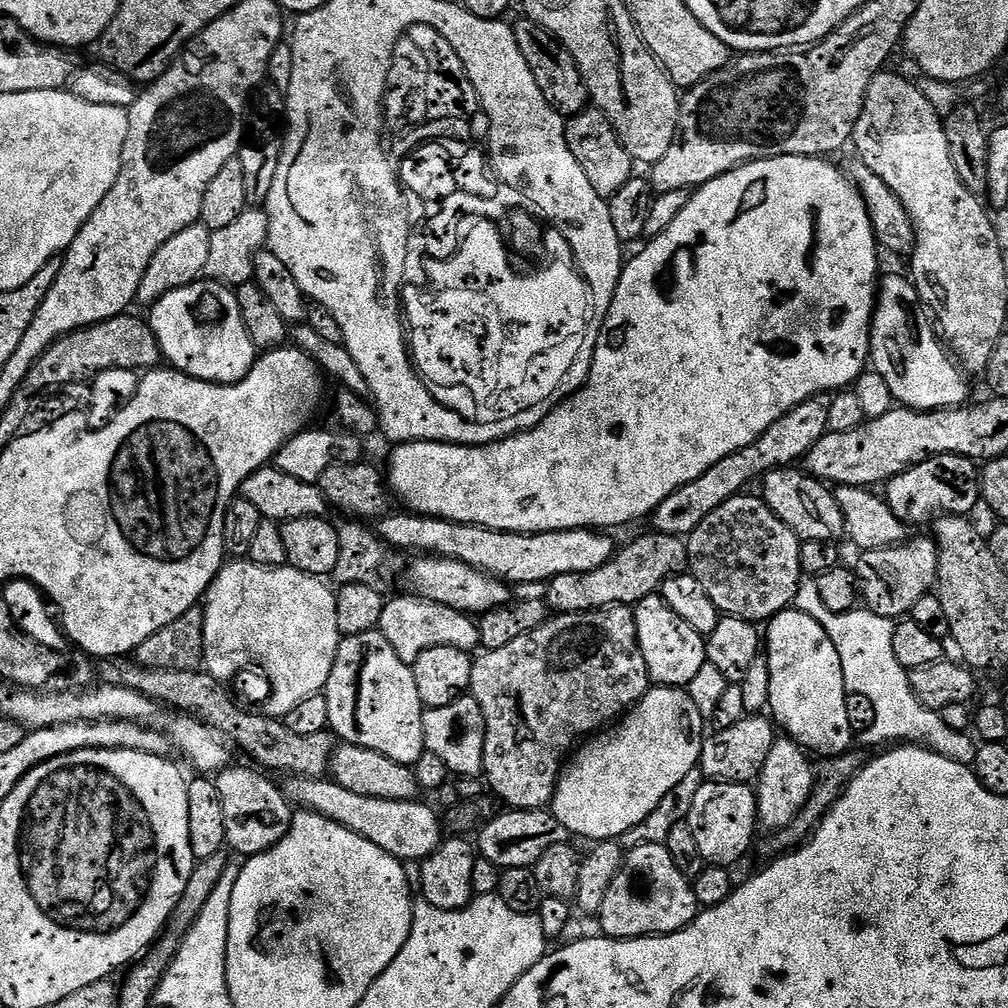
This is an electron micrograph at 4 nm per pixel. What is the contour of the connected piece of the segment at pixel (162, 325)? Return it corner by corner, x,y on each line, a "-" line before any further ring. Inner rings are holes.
201,278
194,284
187,284
151,305
150,323
152,332
160,343
160,355
169,360
171,367
185,376
196,380
207,380
210,384
237,384
244,380
246,374
256,363
258,353
250,342
250,334
246,334
246,326
242,322
242,310
238,310
238,298
235,291
227,284
216,280

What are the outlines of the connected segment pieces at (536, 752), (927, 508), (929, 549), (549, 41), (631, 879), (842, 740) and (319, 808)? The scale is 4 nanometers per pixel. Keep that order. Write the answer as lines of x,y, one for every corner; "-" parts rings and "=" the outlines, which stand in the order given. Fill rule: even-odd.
628,606
556,614
542,626
522,634
522,638
514,638
502,650
477,655
472,666
470,695
482,706
482,718
486,718
482,776
492,787
491,795
512,810
547,809
573,745
635,708
649,687
646,658
642,658
638,646
636,613
=
931,456
930,459
914,465
913,468
907,468
902,474
887,481
882,495
887,500
890,510
894,510
894,514
905,526
920,524
928,519
931,521
941,514
968,516
975,510
976,503
979,505
982,500
980,474
981,469
977,461
965,456
=
920,536
917,540
905,539
893,548
875,548
859,553
860,561
854,564
858,596
869,612
889,618
909,615
918,598
933,591
938,570
938,550
935,539
=
527,18
515,21
514,27
518,48
522,50
522,58
526,58
526,66
530,66
530,74
534,74
534,82
538,82
538,90
542,90
546,102
550,102
550,106
565,118
577,116
589,107
590,97
586,82
574,58
556,36
550,34
550,30
546,30
538,22
=
663,843
642,844
627,849
620,875
612,883
610,890
606,890
606,899
602,901
598,913
599,931
613,940
637,940
640,936
669,936
671,932
682,930
698,915
692,885
693,881
687,880
682,870
674,866
674,858
670,858
670,850
=
794,606
784,609
767,621
766,659
770,666
771,719
781,729
784,727
801,748
817,748
821,757
843,756
849,751
854,739
846,714
849,690
844,684
842,658
838,658
838,650
834,650
834,642
830,642
823,626
=
292,778
283,785
282,791
293,805
309,812
317,812
350,830
354,830
362,838
374,842
386,854
395,860
423,862
430,853
441,844
442,820
428,804
420,804
416,800
394,802
378,798
362,798
358,794
350,794
350,790
342,790
331,779
305,780

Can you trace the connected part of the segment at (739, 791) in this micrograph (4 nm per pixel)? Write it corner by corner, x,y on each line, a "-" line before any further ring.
708,780
695,795
686,823
698,841
698,854
702,854
705,865
733,866
751,850
752,839
758,833
756,793
746,784

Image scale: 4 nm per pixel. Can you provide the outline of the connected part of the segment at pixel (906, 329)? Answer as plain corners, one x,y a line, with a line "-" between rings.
907,275
886,276
879,281
876,309
872,312
871,367
878,374
882,374
882,378
886,378
886,386
890,386
890,394
897,405
914,408
918,412
933,412
935,408
967,405
970,397
968,397
968,384
964,381
965,373
942,343
924,303
920,301
918,290

